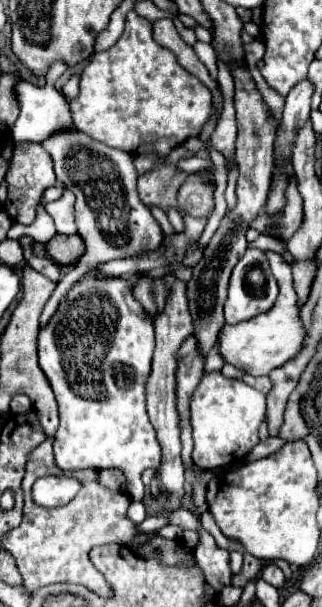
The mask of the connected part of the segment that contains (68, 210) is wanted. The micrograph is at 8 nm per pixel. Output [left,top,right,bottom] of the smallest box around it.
[46,182,76,234]

